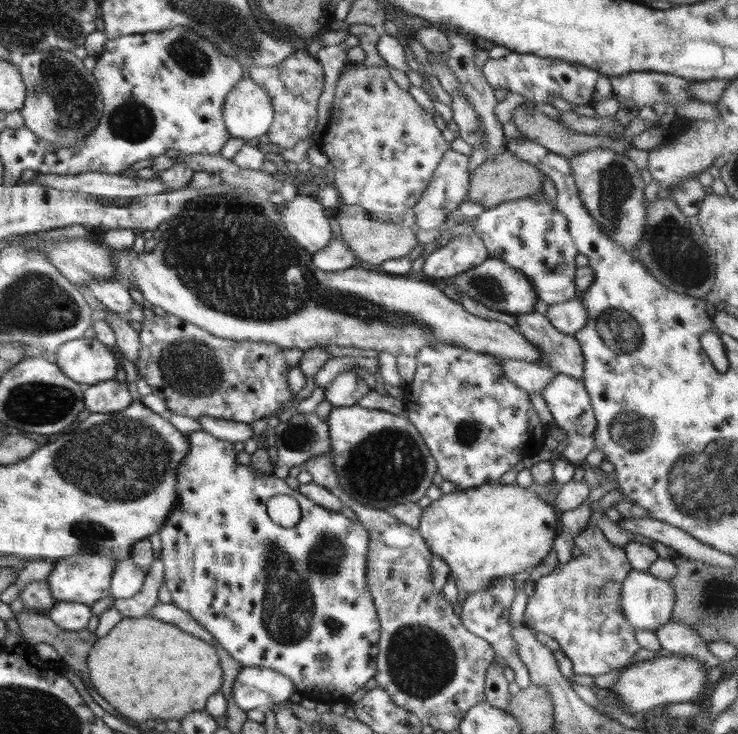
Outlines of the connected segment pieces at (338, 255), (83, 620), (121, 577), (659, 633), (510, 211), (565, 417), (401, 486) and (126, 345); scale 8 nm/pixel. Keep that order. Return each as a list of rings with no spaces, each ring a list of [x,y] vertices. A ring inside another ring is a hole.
[[[331,217],[331,221],[333,222],[333,236],[330,243],[313,255],[313,263],[324,272],[341,271],[358,263],[356,255],[352,253],[350,247],[346,245],[346,241],[337,231],[333,217]]]
[[[60,602],[48,612],[48,616],[56,627],[76,632],[87,629],[92,612],[86,604]]]
[[[131,558],[117,561],[111,576],[110,595],[116,599],[132,598],[140,592],[145,576]]]
[[[671,620],[658,628],[655,634],[660,641],[661,648],[674,653],[674,655],[698,658],[709,669],[722,663],[719,658],[716,660],[712,658],[708,649],[709,642],[705,637],[699,635],[686,624]]]
[[[532,196],[503,202],[486,209],[476,217],[475,232],[482,239],[489,257],[498,258],[507,265],[523,272],[533,286],[538,300],[548,305],[561,303],[575,298],[575,259],[580,254],[570,236],[567,218],[555,207],[554,202],[534,200]]]
[[[558,373],[551,381],[548,388],[542,390],[541,397],[550,409],[555,424],[563,428],[569,436],[569,441],[559,450],[558,455],[572,463],[585,464],[586,456],[595,449],[593,434],[597,425],[588,392],[581,379],[572,378],[570,375]]]
[[[359,404],[333,407],[327,418],[331,444],[330,456],[338,475],[340,486],[353,501],[364,506],[373,506],[386,510],[391,506],[418,502],[432,484],[432,476],[437,472],[437,464],[430,454],[418,429],[407,419],[405,414],[393,414],[390,411],[368,409]]]
[[[110,311],[105,313],[105,321],[109,324],[109,327],[114,331],[116,346],[120,348],[123,356],[126,356],[130,362],[135,366],[136,359],[139,353],[139,332],[132,329],[128,324],[128,317],[125,314],[115,313]]]

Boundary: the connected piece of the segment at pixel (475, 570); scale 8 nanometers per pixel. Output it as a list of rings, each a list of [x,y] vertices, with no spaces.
[[[500,482],[482,485],[479,487],[470,487],[462,491],[456,491],[448,494],[443,494],[437,501],[432,501],[428,507],[423,509],[423,513],[419,522],[420,534],[426,541],[428,548],[431,550],[432,555],[439,556],[449,566],[451,572],[450,577],[456,582],[458,590],[463,590],[467,594],[474,592],[484,592],[488,590],[488,587],[493,584],[499,576],[510,576],[523,572],[524,570],[530,570],[531,567],[538,566],[553,549],[554,538],[558,535],[558,514],[555,508],[550,503],[546,503],[540,499],[538,494],[535,493],[534,486],[523,488],[519,485],[501,485]]]

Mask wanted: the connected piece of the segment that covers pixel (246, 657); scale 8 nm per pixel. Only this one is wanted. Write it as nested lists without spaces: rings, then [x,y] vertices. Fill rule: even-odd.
[[[203,430],[186,433],[189,440],[189,453],[182,459],[177,468],[177,502],[173,506],[167,521],[161,526],[158,534],[161,538],[161,559],[164,567],[164,584],[171,594],[171,604],[184,610],[194,621],[197,621],[220,646],[242,664],[243,667],[261,667],[278,671],[287,676],[294,684],[298,692],[304,695],[306,701],[313,703],[347,701],[348,698],[364,687],[368,680],[372,680],[377,673],[377,655],[379,654],[380,622],[376,608],[370,596],[368,584],[366,584],[367,554],[369,551],[369,536],[366,528],[358,521],[353,522],[340,511],[328,510],[318,506],[298,489],[293,489],[286,481],[276,477],[260,476],[254,474],[248,467],[236,461],[234,444],[226,440],[220,440]],[[288,495],[295,498],[301,508],[301,517],[296,526],[284,528],[270,520],[266,503],[273,496]],[[324,655],[324,660],[318,662],[318,657]]]

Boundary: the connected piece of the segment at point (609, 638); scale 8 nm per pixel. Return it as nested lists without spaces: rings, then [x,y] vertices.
[[[588,526],[579,533],[575,537],[575,545],[580,549],[579,556],[568,563],[558,563],[550,574],[535,582],[534,593],[528,597],[527,611],[523,614],[523,623],[530,630],[557,640],[560,649],[573,663],[573,672],[578,678],[581,675],[597,677],[625,668],[641,648],[635,637],[636,630],[626,621],[621,606],[623,582],[633,568],[624,549],[610,543],[596,526]]]

